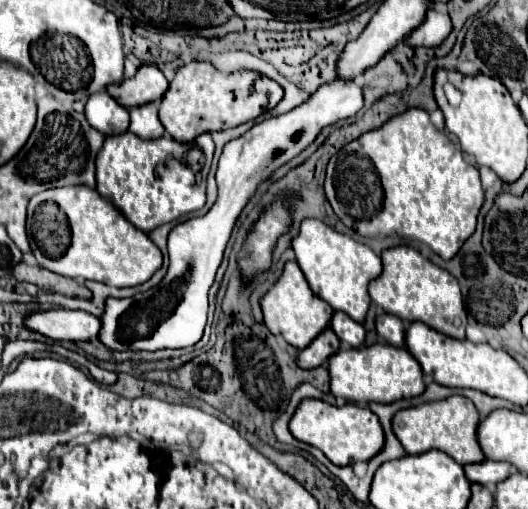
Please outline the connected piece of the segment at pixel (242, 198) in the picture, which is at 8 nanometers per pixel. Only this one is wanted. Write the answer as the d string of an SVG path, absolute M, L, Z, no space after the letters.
M334 78L332 82L322 84L298 108L292 108L286 114L280 114L280 116L274 116L274 118L264 120L260 124L254 124L244 136L228 142L224 146L224 152L220 156L220 162L218 162L218 168L216 170L216 183L218 187L216 204L210 208L210 212L206 216L190 218L190 220L174 226L174 230L168 236L170 268L168 268L166 278L158 284L158 290L140 292L140 294L134 294L130 298L110 298L106 302L106 310L102 314L102 330L98 334L98 340L106 348L118 350L118 352L124 352L124 350L148 350L148 352L156 352L156 350L162 350L162 348L186 348L186 346L194 346L202 338L202 334L204 334L206 316L208 316L208 290L210 290L210 286L214 282L214 276L216 276L216 270L218 270L218 266L222 262L224 248L228 244L228 238L232 234L232 228L236 224L236 218L240 216L240 212L242 212L252 194L254 194L256 186L260 182L264 182L278 166L286 164L296 154L300 154L310 142L314 142L314 138L320 134L320 130L324 126L334 124L334 122L338 122L342 118L354 116L362 106L364 106L362 88L354 80Z

